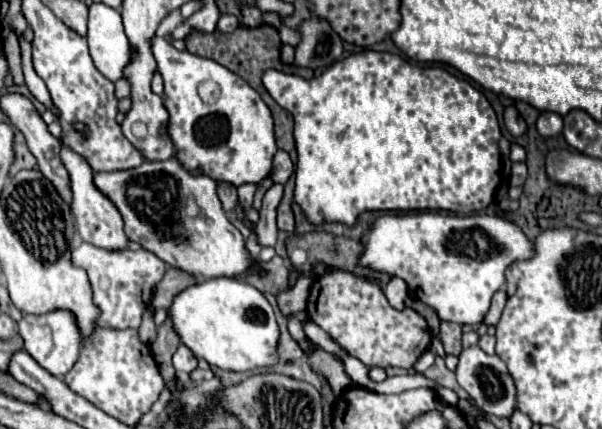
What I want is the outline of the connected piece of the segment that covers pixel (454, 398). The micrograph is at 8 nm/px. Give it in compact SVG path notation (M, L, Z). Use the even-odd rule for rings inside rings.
M438 385L436 388L434 388L434 392L439 395L439 399L442 400L444 403L451 406L457 406L459 397L451 389Z

